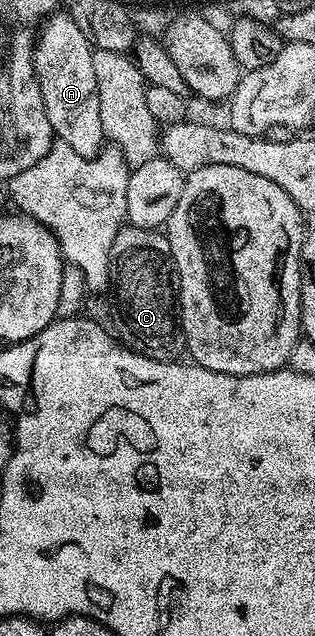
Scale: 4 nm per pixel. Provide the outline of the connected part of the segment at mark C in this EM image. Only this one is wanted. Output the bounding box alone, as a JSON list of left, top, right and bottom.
[109,225,186,361]

